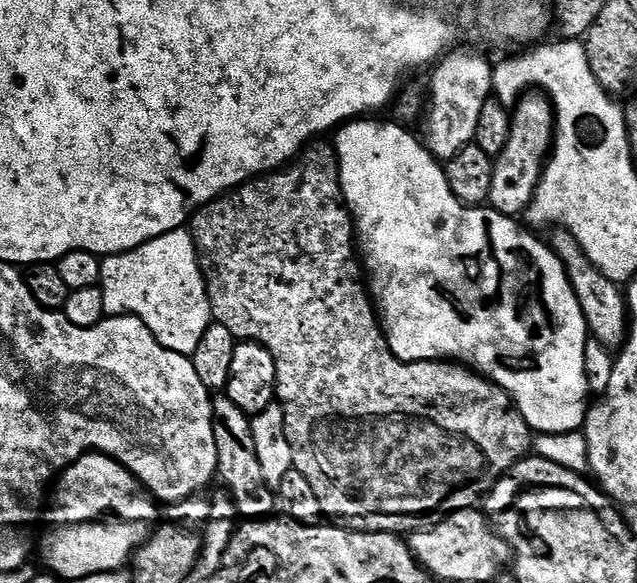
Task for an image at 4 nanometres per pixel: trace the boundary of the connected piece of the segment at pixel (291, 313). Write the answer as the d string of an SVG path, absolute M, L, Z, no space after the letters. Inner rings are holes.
M312 143L290 162L286 167L273 172L264 173L261 177L255 177L252 181L246 181L240 185L238 189L233 189L229 193L224 193L215 201L211 201L207 205L203 205L200 209L195 210L195 216L189 222L189 232L192 239L195 240L195 249L199 252L199 263L205 270L207 278L207 294L209 295L209 303L211 304L212 318L218 324L229 327L229 331L233 331L233 335L239 341L255 341L258 345L264 345L273 355L273 359L277 363L277 394L278 404L283 406L283 414L285 415L285 435L289 439L289 447L293 447L293 463L295 469L301 471L301 475L305 475L305 479L309 479L313 492L317 495L317 500L321 503L321 511L324 518L334 519L336 522L342 523L348 529L360 529L363 533L394 533L396 535L410 535L417 533L421 529L431 529L437 523L441 523L445 517L453 515L462 509L474 509L486 498L493 486L514 467L514 465L522 461L524 457L532 452L531 437L533 438L533 430L527 426L525 419L519 413L519 408L511 401L511 396L507 394L500 385L496 385L494 381L486 376L480 375L474 368L468 367L463 363L452 363L445 360L438 361L402 361L397 359L397 355L393 355L393 351L387 342L387 336L383 334L383 326L377 316L377 310L373 304L373 298L369 292L368 286L365 284L365 273L361 268L360 258L357 256L357 236L356 226L353 224L353 218L347 204L343 199L342 185L339 182L339 163L338 155L335 151L334 144L319 145L323 143Z

